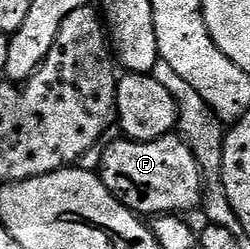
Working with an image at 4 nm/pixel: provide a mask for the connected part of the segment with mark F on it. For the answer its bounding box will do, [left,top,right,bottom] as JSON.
[100,135,204,218]

